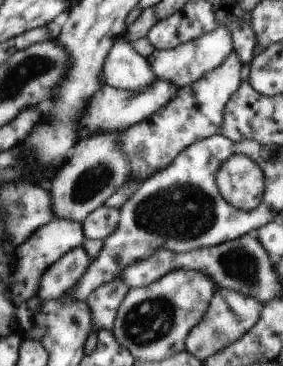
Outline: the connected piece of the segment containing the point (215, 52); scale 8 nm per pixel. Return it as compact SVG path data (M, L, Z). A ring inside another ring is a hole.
M218 26L216 30L211 30L203 37L192 42L185 42L176 48L155 49L147 59L158 79L174 84L176 88L186 88L186 86L193 88L194 82L198 82L200 78L206 77L212 70L216 70L234 51L233 35L226 26Z

